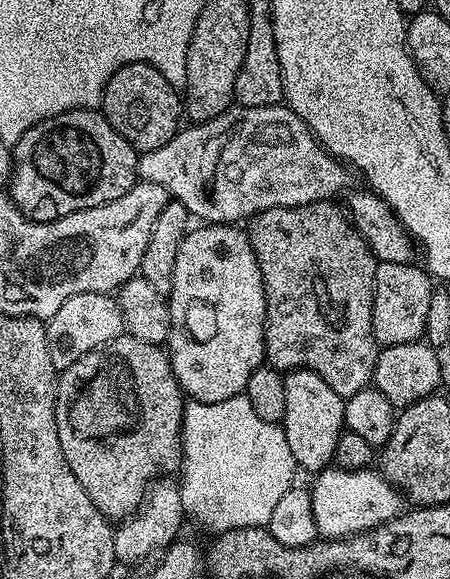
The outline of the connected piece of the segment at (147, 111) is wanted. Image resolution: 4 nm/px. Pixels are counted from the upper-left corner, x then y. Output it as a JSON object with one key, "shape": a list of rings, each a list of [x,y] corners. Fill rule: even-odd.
{"shape":[[[145,61],[125,65],[107,83],[99,106],[105,118],[138,151],[163,147],[176,135],[183,121],[183,97],[167,83],[161,72]]]}

